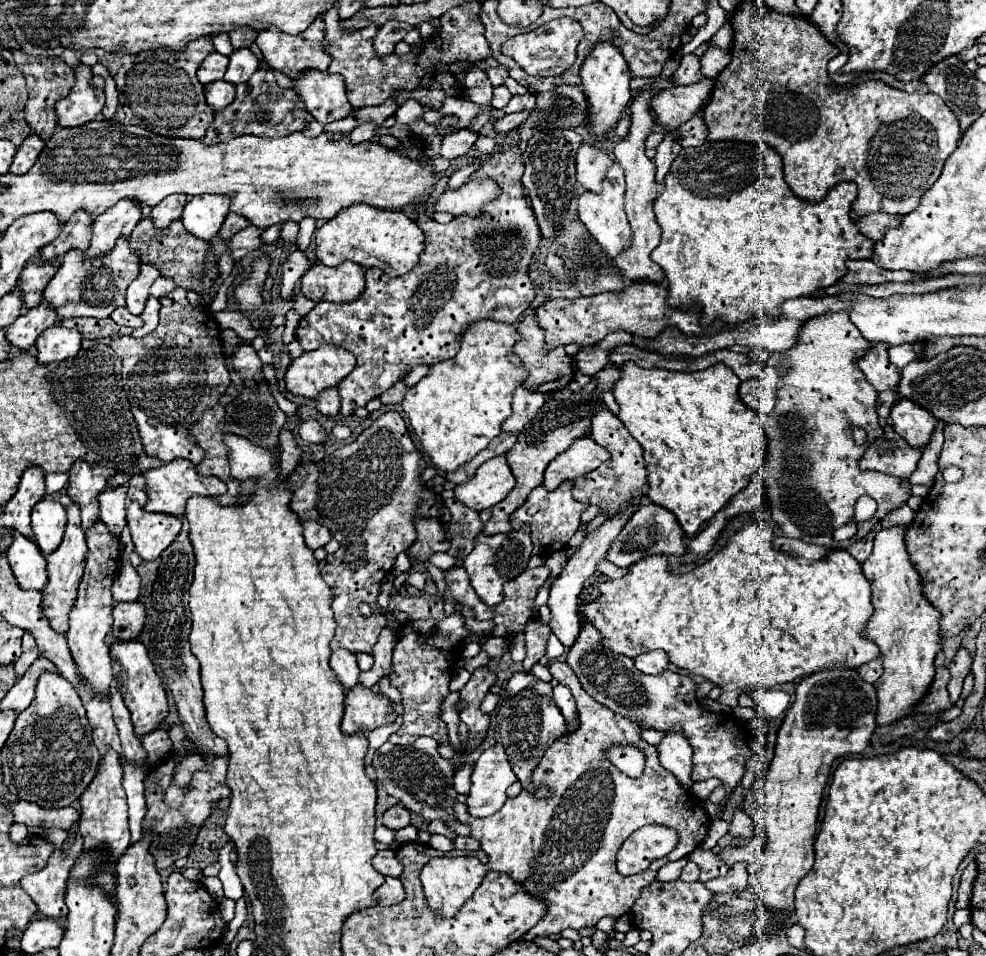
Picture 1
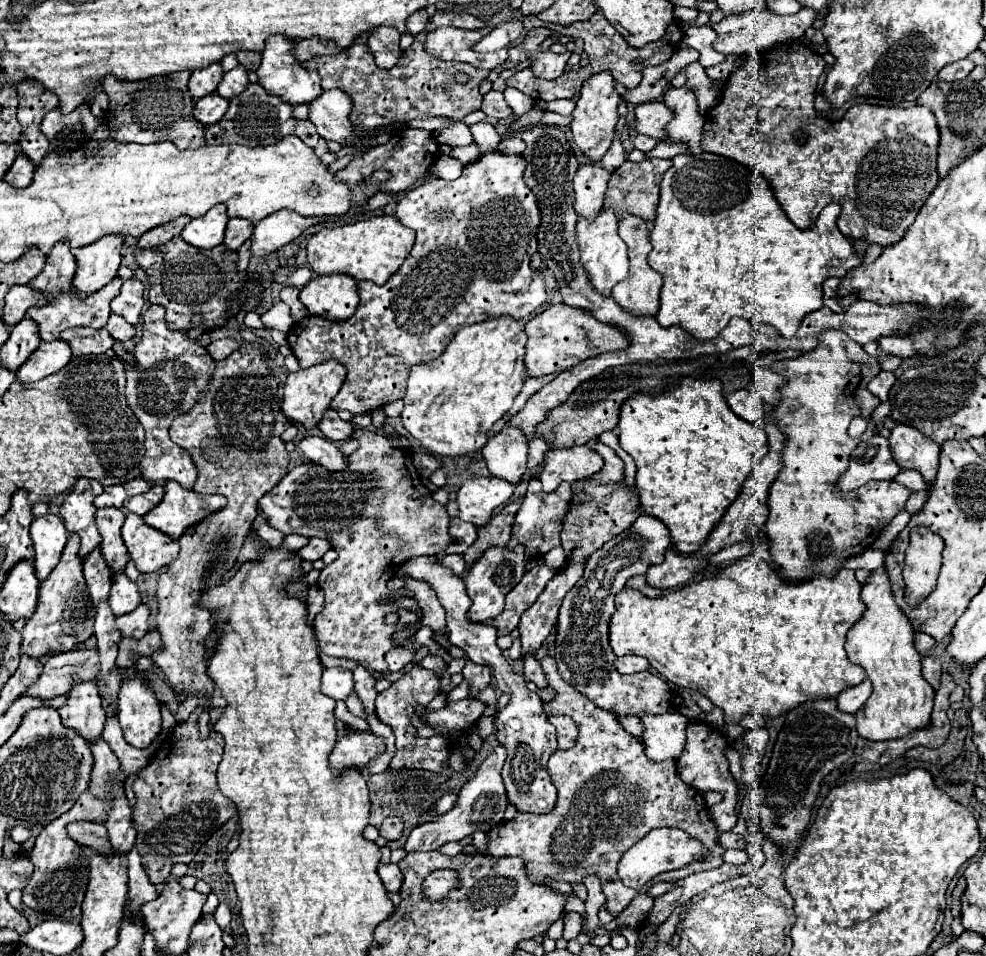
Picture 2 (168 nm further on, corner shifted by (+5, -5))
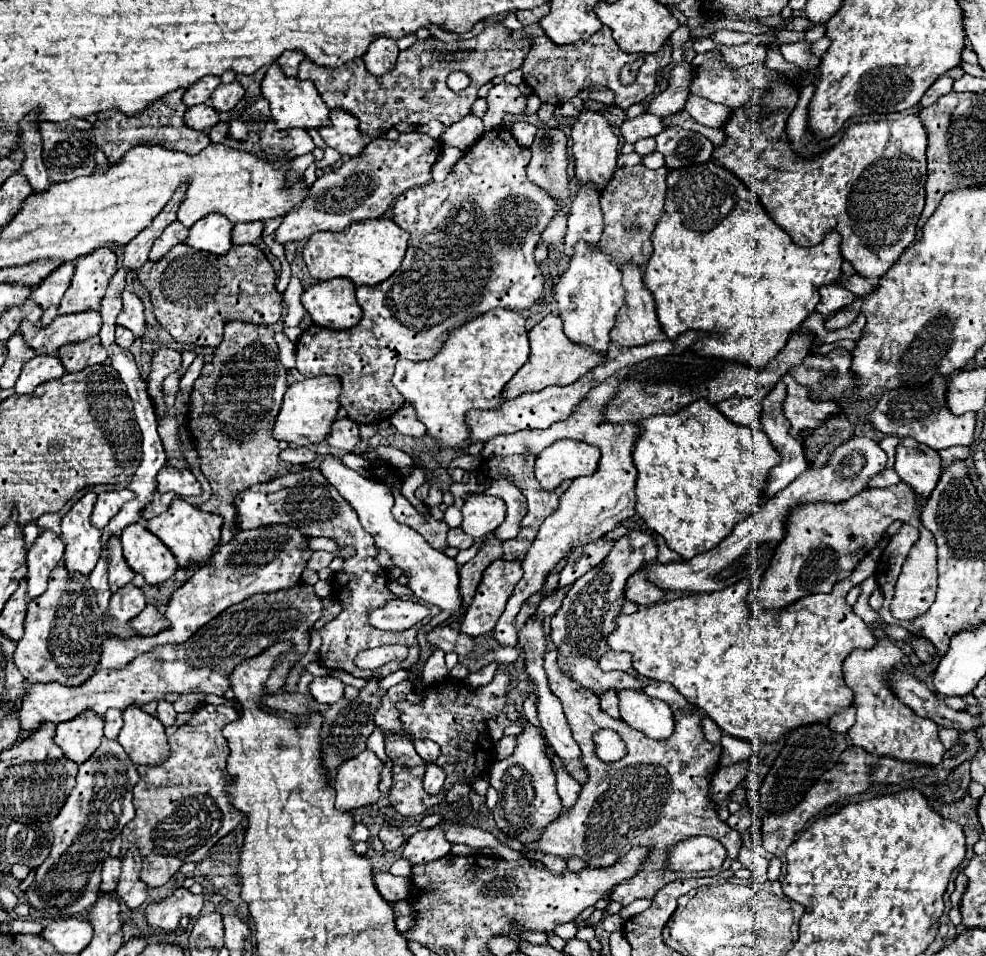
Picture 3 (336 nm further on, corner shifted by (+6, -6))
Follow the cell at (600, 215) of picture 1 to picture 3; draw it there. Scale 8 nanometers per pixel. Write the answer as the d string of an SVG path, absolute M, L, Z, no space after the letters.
M579 242L575 256L569 260L569 268L561 274L555 286L555 300L559 304L559 316L563 318L563 330L575 344L589 346L599 354L607 354L609 332L615 326L619 308L625 300L621 286L621 270L611 262L611 256L595 246Z

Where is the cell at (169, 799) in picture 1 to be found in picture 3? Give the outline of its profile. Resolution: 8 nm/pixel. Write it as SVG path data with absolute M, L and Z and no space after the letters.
M205 704L193 712L193 718L169 736L171 756L163 766L139 766L139 782L133 788L137 816L123 828L123 844L137 844L143 868L141 880L151 886L163 886L177 874L185 862L201 862L207 852L241 822L241 812L229 802L225 790L229 774L225 760L229 756L227 740L221 730L235 720L235 708Z

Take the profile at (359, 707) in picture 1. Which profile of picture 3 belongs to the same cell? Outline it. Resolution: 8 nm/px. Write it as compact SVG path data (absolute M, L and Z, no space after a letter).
M369 750L361 752L357 758L343 762L333 778L333 788L337 792L335 808L351 812L363 806L377 804L379 780L383 762Z

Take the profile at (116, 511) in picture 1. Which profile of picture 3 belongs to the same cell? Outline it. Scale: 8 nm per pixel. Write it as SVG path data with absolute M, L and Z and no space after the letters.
M111 538L109 550L111 550L111 556L109 556L109 586L111 586L111 594L115 594L115 590L127 586L133 580L135 572L127 566L127 562L123 558L121 540Z

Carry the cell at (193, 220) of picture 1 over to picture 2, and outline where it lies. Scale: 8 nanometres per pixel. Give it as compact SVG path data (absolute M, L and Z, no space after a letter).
M214 205L206 215L190 219L180 237L194 247L212 249L222 243L226 223L228 223L226 205Z

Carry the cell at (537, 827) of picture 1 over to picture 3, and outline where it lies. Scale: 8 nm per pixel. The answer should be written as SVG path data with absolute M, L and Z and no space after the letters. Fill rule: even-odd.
M557 650L545 654L545 672L549 678L549 688L559 698L573 738L583 752L581 760L587 764L587 772L591 778L583 786L577 804L571 810L563 812L561 818L551 822L543 830L541 840L527 848L561 858L577 856L591 868L603 868L615 864L633 846L649 846L653 854L647 858L641 874L625 884L619 884L611 894L613 900L621 902L623 906L631 904L637 898L653 900L655 894L673 880L712 877L723 868L731 868L743 842L739 832L719 818L717 808L709 796L709 784L719 766L721 744L705 740L701 728L703 712L699 708L673 710L675 732L667 740L655 742L643 736L643 732L631 728L627 722L615 720L607 712L603 712L599 708L599 698L593 692L581 688L581 684L575 684L575 680L571 680L565 672L561 672L561 668L557 668ZM601 728L613 728L625 740L629 752L623 760L605 764L595 756L591 738L593 732ZM693 836L709 836L719 840L727 850L723 866L697 873L667 870L669 848Z

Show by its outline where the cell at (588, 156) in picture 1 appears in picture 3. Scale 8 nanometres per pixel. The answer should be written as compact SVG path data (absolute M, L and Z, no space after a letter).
M591 182L579 188L579 194L571 206L567 226L569 228L563 244L563 252L567 256L575 254L575 244L579 240L595 246L599 244L599 238L603 232L603 214L599 208L599 192Z

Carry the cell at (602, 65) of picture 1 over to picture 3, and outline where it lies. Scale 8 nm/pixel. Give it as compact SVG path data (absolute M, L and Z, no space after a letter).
M583 110L579 114L579 120L575 122L571 130L571 140L573 140L573 158L575 158L575 176L581 184L593 182L597 192L603 192L603 188L609 184L609 180L615 174L615 160L619 156L619 142L617 136L613 134L607 118L599 112L593 110Z

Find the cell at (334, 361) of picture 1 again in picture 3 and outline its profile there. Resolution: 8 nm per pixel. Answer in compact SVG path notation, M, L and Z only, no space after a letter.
M319 376L295 382L285 392L281 412L273 426L273 436L277 440L285 440L295 446L309 446L315 442L323 442L327 438L327 432L331 430L331 424L337 420L339 394L341 394L341 382L337 380L337 376Z

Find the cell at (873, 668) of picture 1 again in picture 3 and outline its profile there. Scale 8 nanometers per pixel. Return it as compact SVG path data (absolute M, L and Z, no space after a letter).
M851 706L851 708L835 714L829 722L829 728L833 728L839 734L847 734L847 730L853 726L853 722L855 722L855 708Z

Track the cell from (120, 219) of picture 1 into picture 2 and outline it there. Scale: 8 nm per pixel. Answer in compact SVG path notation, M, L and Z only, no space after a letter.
M106 235L88 247L72 249L78 269L74 275L74 289L80 295L90 295L104 287L118 271L122 261L122 243L124 235Z

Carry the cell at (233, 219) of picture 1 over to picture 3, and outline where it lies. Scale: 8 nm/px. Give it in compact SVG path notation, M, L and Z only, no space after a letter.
M243 222L233 226L233 244L257 244L263 236L265 222Z

